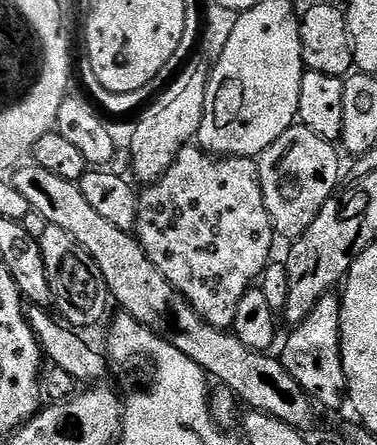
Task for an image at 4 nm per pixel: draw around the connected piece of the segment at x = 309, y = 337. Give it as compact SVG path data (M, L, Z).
M331 292L323 296L308 312L303 322L297 323L294 330L286 338L282 346L280 361L282 366L304 388L304 392L319 407L327 406L334 410L348 398L346 373L342 363L342 299L337 293Z

